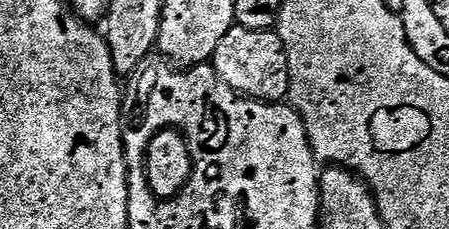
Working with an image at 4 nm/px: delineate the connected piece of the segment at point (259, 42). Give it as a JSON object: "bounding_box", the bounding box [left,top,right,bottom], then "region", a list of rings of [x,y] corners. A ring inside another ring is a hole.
{"bounding_box":[212,25,290,103],"region":[[[235,25],[228,35],[224,35],[224,39],[220,39],[220,43],[216,43],[212,64],[219,81],[251,101],[278,103],[289,94],[290,72],[286,48],[282,46],[277,32],[252,31]]]}

